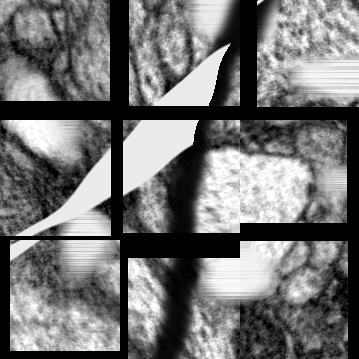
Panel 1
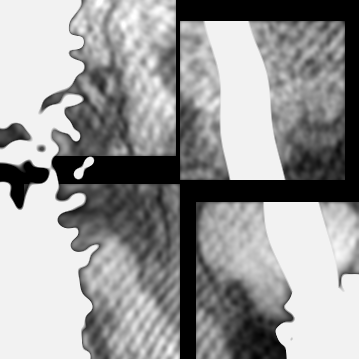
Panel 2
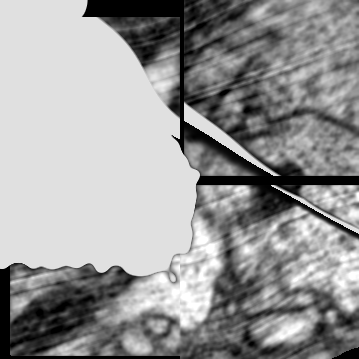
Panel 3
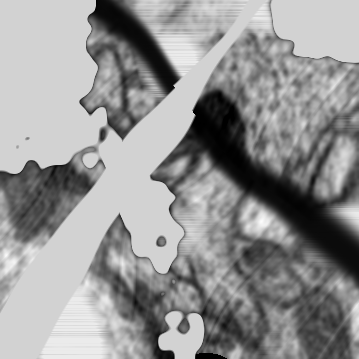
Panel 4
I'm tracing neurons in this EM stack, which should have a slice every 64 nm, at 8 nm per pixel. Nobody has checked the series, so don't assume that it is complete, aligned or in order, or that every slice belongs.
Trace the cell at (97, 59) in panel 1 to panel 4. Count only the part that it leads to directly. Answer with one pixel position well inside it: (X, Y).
(102, 96)

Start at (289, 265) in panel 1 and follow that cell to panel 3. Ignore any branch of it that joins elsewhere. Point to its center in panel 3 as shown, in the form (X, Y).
(158, 326)

